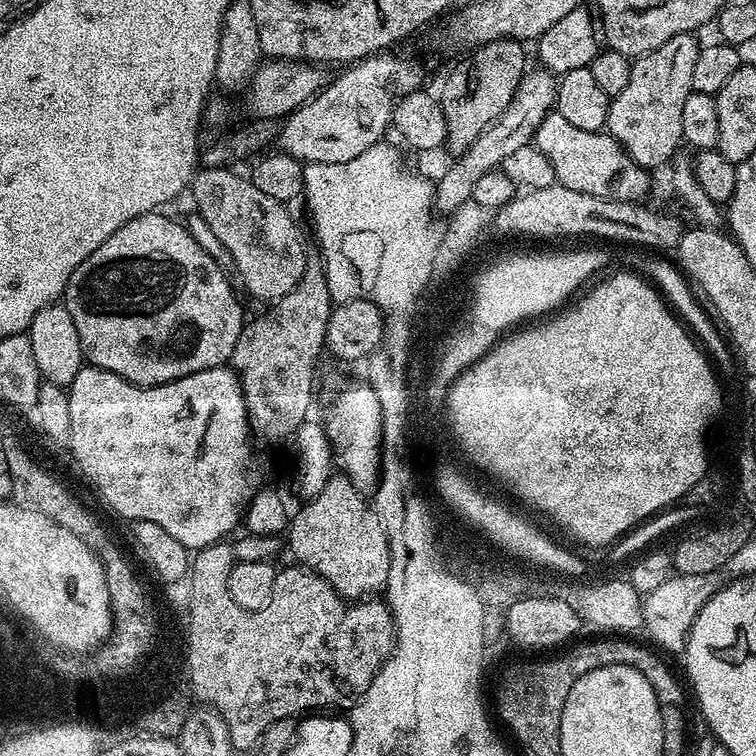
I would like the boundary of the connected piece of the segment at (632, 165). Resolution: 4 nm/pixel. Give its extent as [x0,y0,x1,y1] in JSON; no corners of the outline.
[534,110,649,201]

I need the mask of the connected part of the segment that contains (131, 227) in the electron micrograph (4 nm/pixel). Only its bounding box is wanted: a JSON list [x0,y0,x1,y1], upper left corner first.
[62,211,246,388]

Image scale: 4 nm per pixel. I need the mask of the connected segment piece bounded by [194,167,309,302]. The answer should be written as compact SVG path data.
M231 167L203 169L204 184L194 188L199 213L209 223L210 229L218 236L219 241L226 246L234 261L234 269L244 279L249 292L260 300L275 302L285 296L302 278L309 257L304 256L304 240L287 212L285 205L272 197L264 196L247 175L239 176Z

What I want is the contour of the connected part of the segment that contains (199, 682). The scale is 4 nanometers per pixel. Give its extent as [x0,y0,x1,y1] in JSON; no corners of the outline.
[188,552,396,753]

